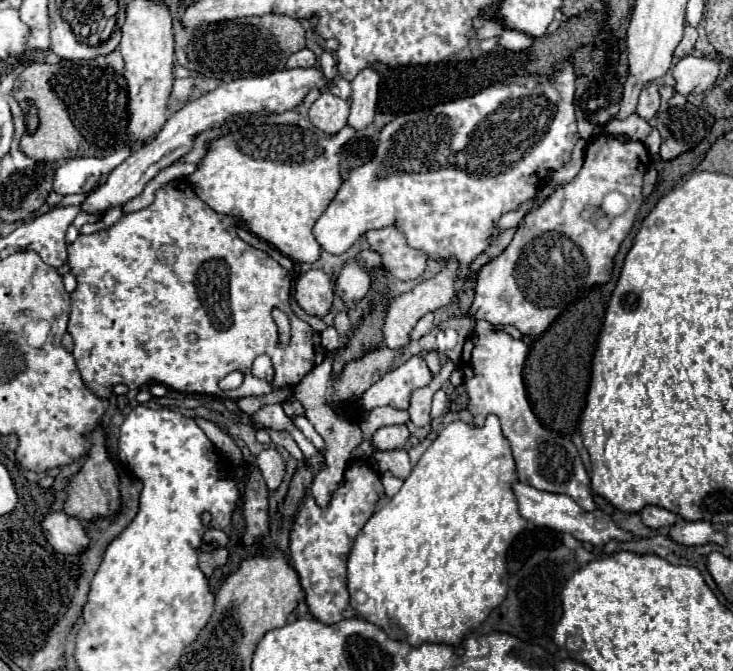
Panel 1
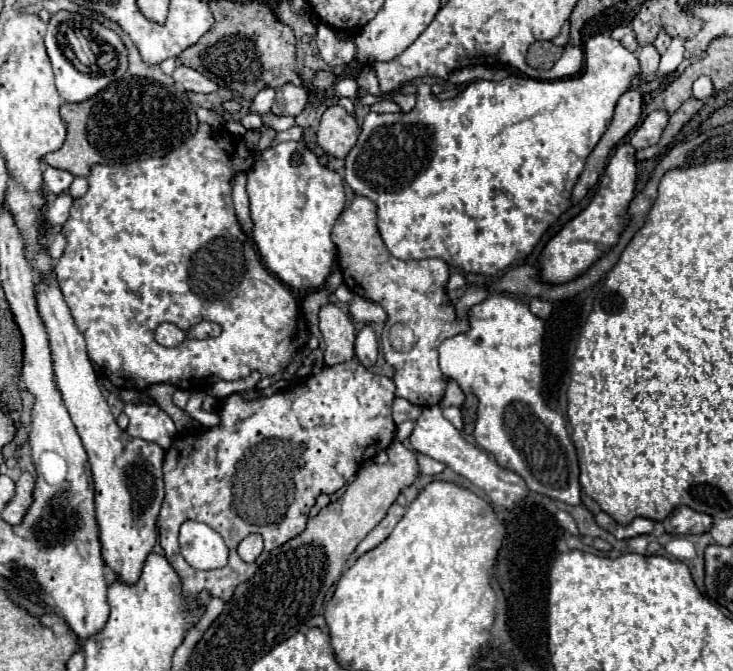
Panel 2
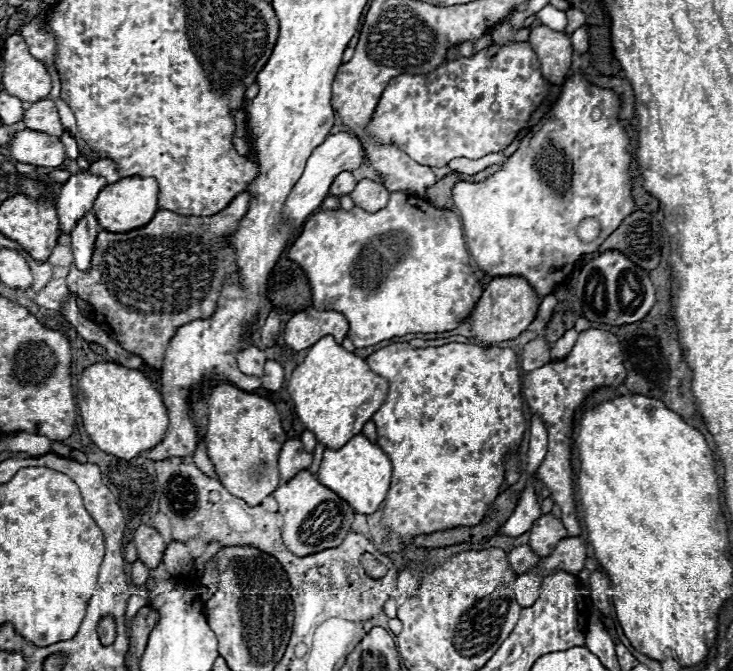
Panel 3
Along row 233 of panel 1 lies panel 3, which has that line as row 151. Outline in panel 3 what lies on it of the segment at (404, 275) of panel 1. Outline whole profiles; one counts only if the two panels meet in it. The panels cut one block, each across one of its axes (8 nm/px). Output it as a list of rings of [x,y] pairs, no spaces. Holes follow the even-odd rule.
[[[368,142],[366,154],[372,168],[384,176],[384,186],[390,192],[408,192],[424,196],[426,188],[438,182],[430,166],[414,162],[396,146],[378,146],[374,142]]]

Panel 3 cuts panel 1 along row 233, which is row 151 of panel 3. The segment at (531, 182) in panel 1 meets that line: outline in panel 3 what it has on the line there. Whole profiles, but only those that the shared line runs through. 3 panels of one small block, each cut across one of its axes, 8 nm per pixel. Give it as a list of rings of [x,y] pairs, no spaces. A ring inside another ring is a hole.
[[[508,42],[504,46],[484,48],[470,58],[456,56],[454,60],[442,62],[434,72],[428,74],[402,74],[392,78],[380,96],[372,120],[366,126],[366,134],[376,144],[396,144],[418,164],[442,168],[454,158],[476,160],[510,146],[528,126],[530,114],[548,94],[550,84],[540,74],[540,62],[532,46],[528,42]],[[338,132],[338,134],[328,136],[308,158],[308,164],[306,164],[306,170],[304,170],[302,178],[296,182],[294,190],[290,192],[290,196],[284,204],[284,218],[288,220],[288,224],[292,228],[302,226],[308,220],[308,216],[312,216],[314,210],[326,198],[328,188],[334,182],[334,176],[338,176],[338,172],[354,172],[356,168],[362,166],[364,158],[366,158],[366,144],[356,134]]]

